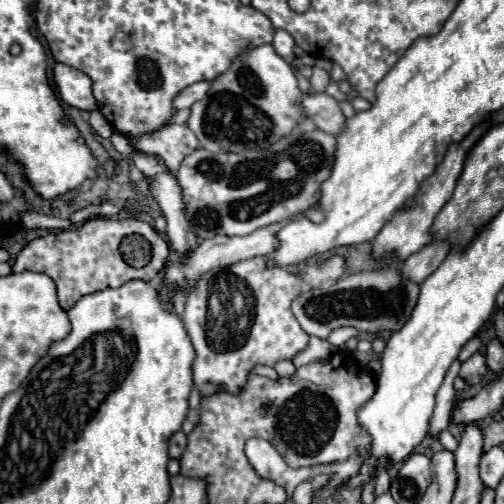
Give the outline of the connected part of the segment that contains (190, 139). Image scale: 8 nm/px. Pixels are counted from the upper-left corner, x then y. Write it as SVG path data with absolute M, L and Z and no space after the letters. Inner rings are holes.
M164 126L156 132L146 132L140 138L128 138L132 148L144 152L144 154L156 154L160 156L168 168L174 172L178 170L184 156L198 150L198 138L194 132L190 132L188 126Z

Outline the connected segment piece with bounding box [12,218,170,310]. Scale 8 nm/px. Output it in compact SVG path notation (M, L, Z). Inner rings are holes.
M88 218L82 226L64 230L58 234L48 234L28 242L16 256L12 272L44 272L48 274L56 288L58 300L64 310L72 308L82 296L106 290L106 288L120 288L130 280L152 280L166 264L170 254L170 244L162 234L158 234L148 222L138 218L124 218L124 220L110 220L110 218ZM128 234L144 236L152 246L152 260L144 268L128 266L120 256L120 240Z

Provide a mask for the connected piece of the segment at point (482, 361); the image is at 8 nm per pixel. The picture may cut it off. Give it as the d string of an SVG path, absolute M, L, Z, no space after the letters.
M476 352L470 360L466 360L460 368L460 376L470 384L470 386L476 386L476 384L482 384L484 378L486 378L486 356Z

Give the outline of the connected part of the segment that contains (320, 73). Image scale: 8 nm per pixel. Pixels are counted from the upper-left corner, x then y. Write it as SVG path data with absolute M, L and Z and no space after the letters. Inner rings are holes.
M316 66L316 70L312 70L312 78L310 78L310 84L312 84L310 92L324 92L328 82L330 82L330 74L324 68Z

